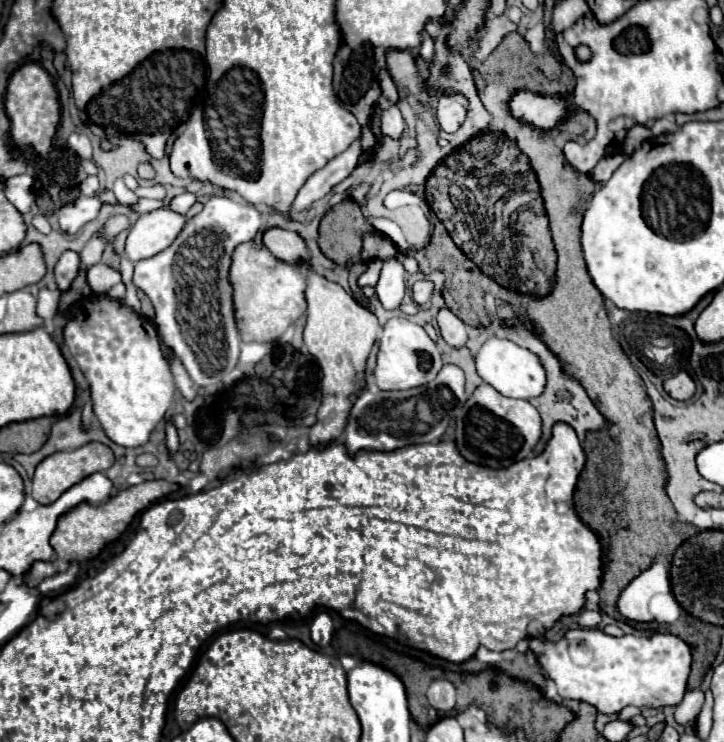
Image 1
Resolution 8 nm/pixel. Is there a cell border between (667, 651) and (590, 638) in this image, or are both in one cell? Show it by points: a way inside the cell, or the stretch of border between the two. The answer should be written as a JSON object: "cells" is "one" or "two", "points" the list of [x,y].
{"cells":"one","points":[[630,654]]}

